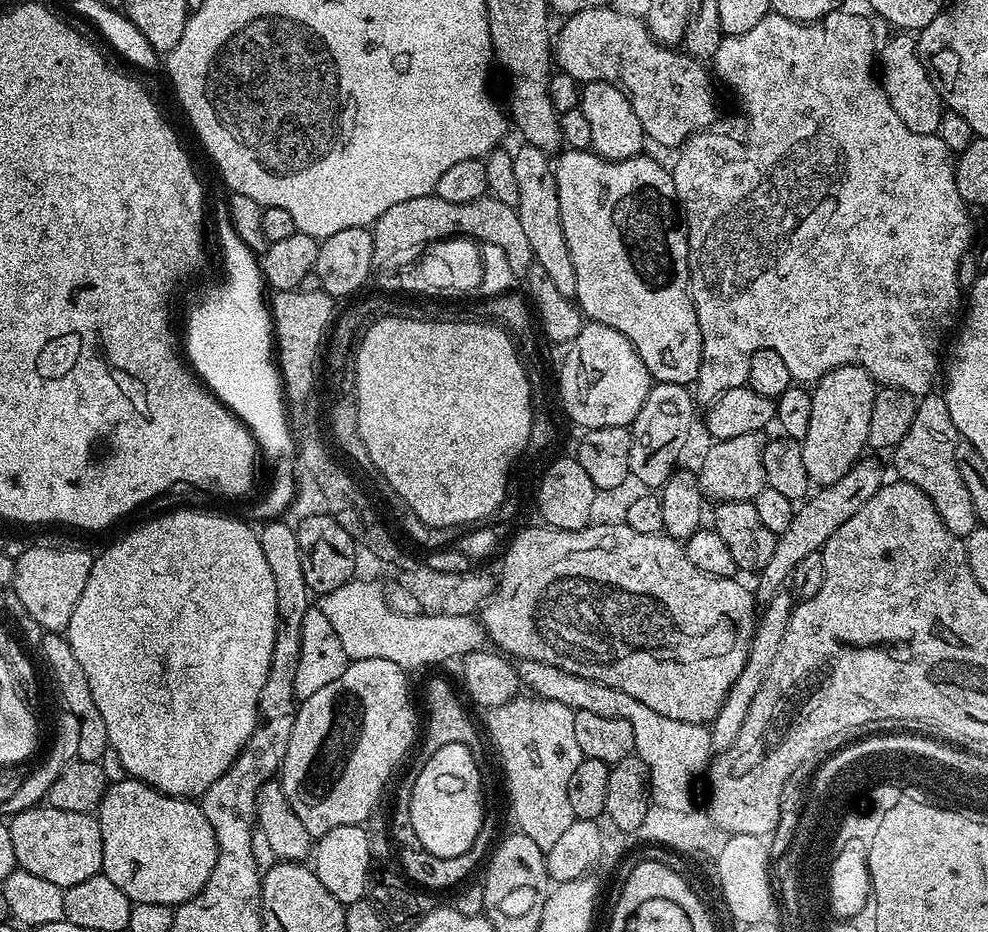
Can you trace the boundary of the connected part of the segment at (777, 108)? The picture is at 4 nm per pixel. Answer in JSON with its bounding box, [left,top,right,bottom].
[671,10,972,406]

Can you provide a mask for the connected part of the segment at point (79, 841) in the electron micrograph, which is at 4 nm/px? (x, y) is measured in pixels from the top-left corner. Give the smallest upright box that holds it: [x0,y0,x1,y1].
[7,806,102,889]

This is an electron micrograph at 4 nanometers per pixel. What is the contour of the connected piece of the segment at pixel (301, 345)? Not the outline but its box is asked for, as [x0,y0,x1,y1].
[271,291,334,401]

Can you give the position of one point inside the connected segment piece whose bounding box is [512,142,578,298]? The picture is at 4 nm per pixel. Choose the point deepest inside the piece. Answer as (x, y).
(537, 209)

